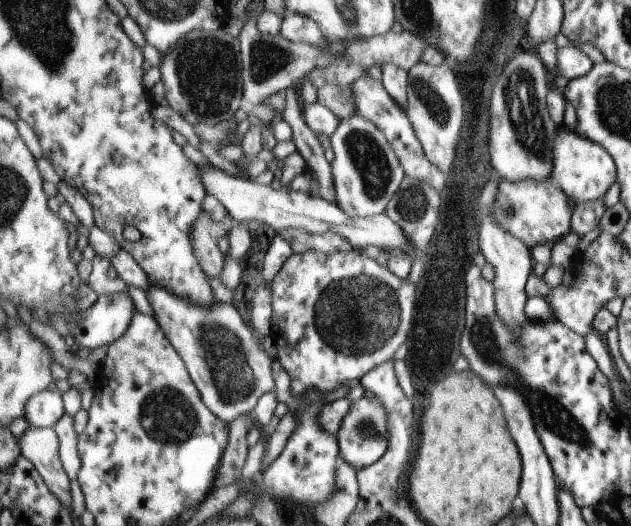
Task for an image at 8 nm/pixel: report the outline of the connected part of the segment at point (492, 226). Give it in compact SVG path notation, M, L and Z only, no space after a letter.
M492 177L482 189L482 195L478 195L476 203L476 217L479 219L479 251L484 253L487 263L490 263L496 269L494 281L494 292L496 300L496 309L502 317L502 321L510 329L522 329L531 321L524 313L526 301L528 301L528 281L532 273L535 261L532 259L531 249L525 241L514 237L510 231L504 229L496 217L494 217L494 205L496 197L499 195L500 177Z

